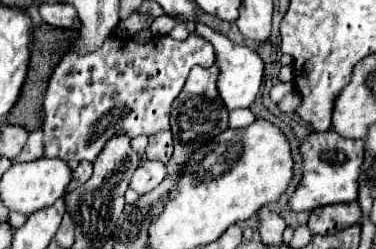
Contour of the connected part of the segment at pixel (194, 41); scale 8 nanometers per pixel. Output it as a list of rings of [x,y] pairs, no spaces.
[[[190,34],[186,40],[174,40],[170,36],[156,36],[156,40],[150,40],[148,44],[138,44],[128,38],[120,40],[116,36],[110,36],[102,48],[98,48],[92,54],[78,56],[78,54],[64,54],[60,64],[56,66],[46,98],[44,98],[44,156],[46,158],[58,158],[58,160],[76,160],[76,162],[94,162],[94,158],[104,148],[106,140],[112,134],[120,134],[126,130],[128,136],[136,138],[138,134],[156,134],[160,130],[170,128],[170,106],[174,98],[180,94],[186,76],[192,66],[212,66],[216,60],[212,44],[204,40],[198,34]]]

